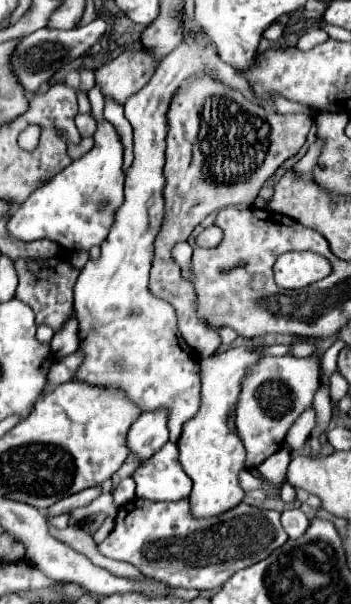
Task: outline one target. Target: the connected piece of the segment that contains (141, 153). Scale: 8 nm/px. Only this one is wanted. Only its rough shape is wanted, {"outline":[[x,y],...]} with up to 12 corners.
{"outline":[[201,28],[125,102],[125,202],[75,284],[73,380],[199,408],[199,362],[147,284],[163,220],[169,102],[215,70],[245,78]]}

